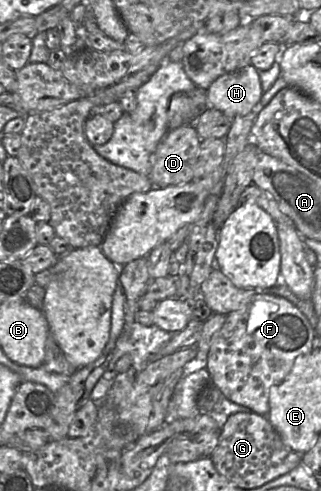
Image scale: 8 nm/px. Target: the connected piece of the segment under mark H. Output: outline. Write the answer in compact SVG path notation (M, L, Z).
M250 64L221 75L206 91L208 105L231 118L248 114L263 94L258 72Z

